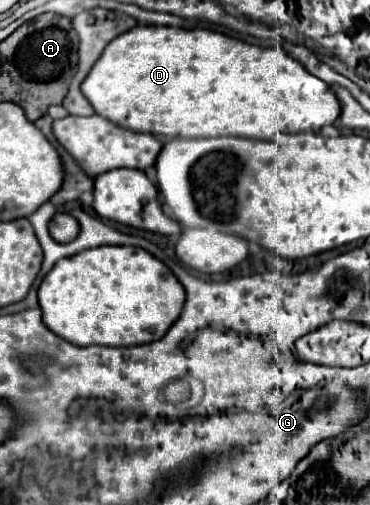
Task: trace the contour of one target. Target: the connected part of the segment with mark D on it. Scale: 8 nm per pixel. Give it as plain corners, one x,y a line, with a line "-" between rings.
137,25
103,49
99,61
83,79
81,91
95,113
115,125
139,133
191,139
215,139
221,135
273,139
279,133
319,133
323,125
331,125
339,117
341,109
329,85
307,73
283,47
257,47
211,29

